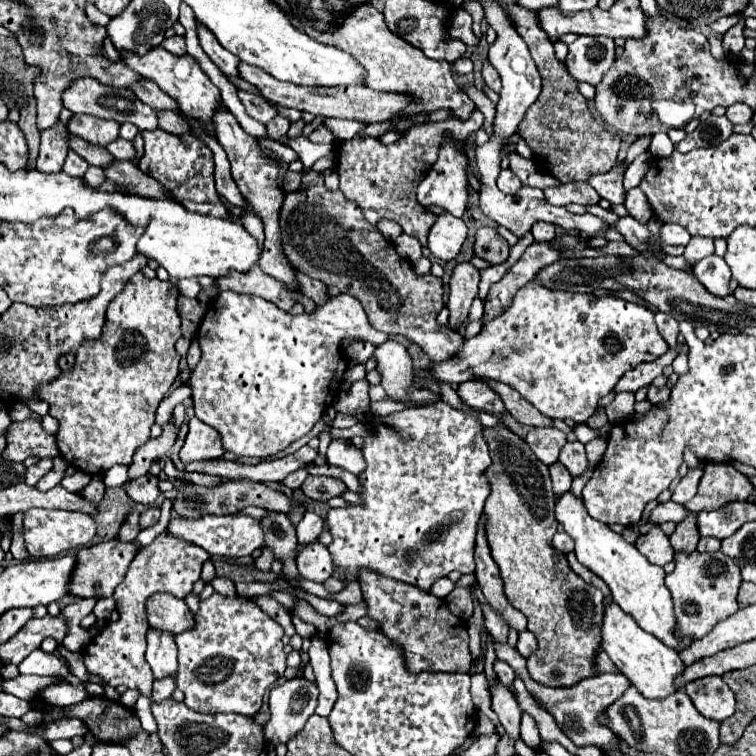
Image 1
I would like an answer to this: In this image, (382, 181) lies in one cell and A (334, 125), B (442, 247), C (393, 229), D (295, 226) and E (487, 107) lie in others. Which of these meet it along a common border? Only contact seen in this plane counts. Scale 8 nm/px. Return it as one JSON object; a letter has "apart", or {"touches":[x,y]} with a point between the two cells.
{"A":{"touches":[346,140]},"B":{"touches":[428,231]},"C":{"touches":[391,220]},"D":{"touches":[358,207]},"E":{"touches":[483,116]}}

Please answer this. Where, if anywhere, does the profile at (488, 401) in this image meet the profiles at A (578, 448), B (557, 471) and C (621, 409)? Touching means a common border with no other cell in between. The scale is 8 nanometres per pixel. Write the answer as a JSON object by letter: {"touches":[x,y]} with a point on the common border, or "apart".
{"A":"apart","B":"apart","C":"apart"}

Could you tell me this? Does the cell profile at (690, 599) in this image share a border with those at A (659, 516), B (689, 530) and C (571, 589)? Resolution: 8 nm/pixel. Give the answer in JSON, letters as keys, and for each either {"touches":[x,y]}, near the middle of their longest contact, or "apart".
{"A":"apart","B":{"touches":[685,553]},"C":"apart"}

